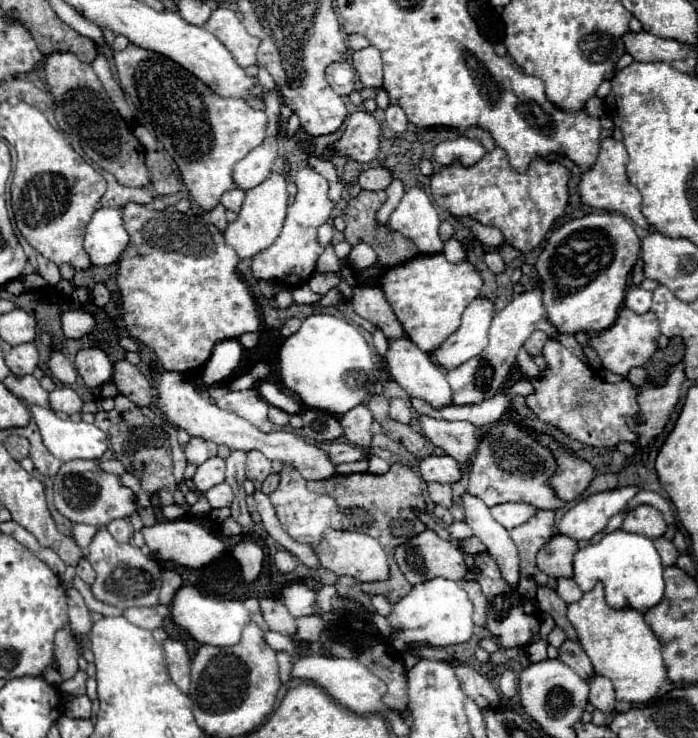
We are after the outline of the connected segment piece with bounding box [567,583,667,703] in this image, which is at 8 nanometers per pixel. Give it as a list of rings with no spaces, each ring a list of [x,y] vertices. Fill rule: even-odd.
[[[597,583],[581,601],[569,605],[567,619],[575,627],[579,643],[589,655],[595,673],[611,679],[615,685],[617,701],[647,703],[657,695],[661,683],[667,679],[667,671],[661,659],[661,643],[651,627],[647,627],[643,613],[633,609],[611,609],[603,597],[603,583]]]

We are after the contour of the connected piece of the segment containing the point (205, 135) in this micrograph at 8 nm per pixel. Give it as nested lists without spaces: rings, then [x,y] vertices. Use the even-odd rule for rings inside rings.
[[[129,45],[123,51],[113,51],[113,61],[117,67],[121,89],[143,111],[145,119],[153,125],[157,139],[163,143],[165,151],[175,159],[179,171],[183,175],[183,183],[187,185],[191,197],[205,211],[213,209],[225,191],[235,189],[235,183],[231,179],[233,165],[239,159],[243,159],[249,151],[259,147],[259,143],[263,143],[265,125],[267,125],[265,113],[251,109],[243,99],[215,95],[203,81],[199,81],[195,75],[191,75],[189,71],[185,71],[171,59],[167,59],[159,53],[141,49],[137,45]]]

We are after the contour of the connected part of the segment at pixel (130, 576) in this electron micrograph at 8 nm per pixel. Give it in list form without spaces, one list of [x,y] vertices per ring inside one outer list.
[[[103,527],[93,537],[89,545],[89,557],[87,561],[97,573],[95,583],[91,585],[91,591],[95,599],[115,605],[119,609],[129,607],[155,607],[159,605],[159,587],[161,587],[161,569],[159,565],[141,553],[139,547],[129,543],[117,543],[109,531]]]

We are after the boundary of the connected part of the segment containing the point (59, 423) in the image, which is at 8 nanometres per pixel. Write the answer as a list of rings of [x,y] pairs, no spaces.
[[[31,405],[31,419],[37,423],[43,445],[59,461],[99,459],[107,449],[107,435],[91,423],[59,419],[51,409]]]

